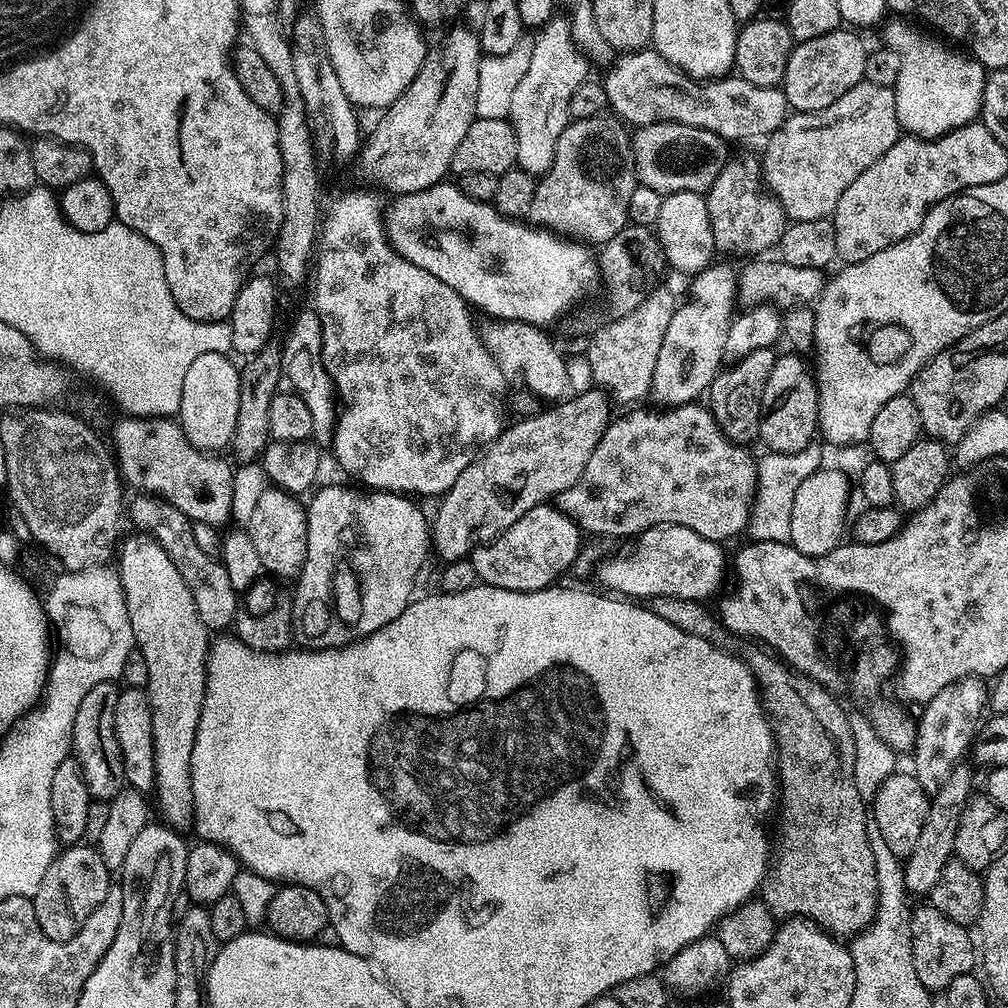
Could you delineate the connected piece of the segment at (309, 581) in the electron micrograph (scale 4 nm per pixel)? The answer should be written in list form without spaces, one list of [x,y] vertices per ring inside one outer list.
[[[340,484],[319,488],[311,493],[312,501],[306,504],[306,562],[295,581],[296,593],[290,596],[291,639],[297,640],[301,649],[313,652],[344,648],[394,622],[412,603],[416,579],[424,568],[424,559],[430,556],[430,520],[427,515],[424,517],[415,499],[398,492],[343,488]]]

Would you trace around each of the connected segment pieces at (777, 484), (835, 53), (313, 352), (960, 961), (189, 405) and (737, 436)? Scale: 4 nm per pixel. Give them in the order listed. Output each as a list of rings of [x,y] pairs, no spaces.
[[[812,441],[802,451],[794,454],[766,452],[757,461],[756,500],[752,505],[748,534],[752,540],[790,542],[790,517],[794,495],[798,486],[806,477],[819,471],[823,465],[822,448],[817,441]]]
[[[837,30],[830,34],[822,34],[822,38],[810,38],[799,41],[793,47],[790,58],[786,62],[786,74],[782,85],[789,109],[797,112],[813,112],[830,106],[830,102],[838,102],[850,86],[864,79],[866,58],[869,49],[855,36],[855,31]]]
[[[307,310],[292,326],[292,333],[288,336],[288,345],[282,351],[282,372],[290,383],[291,391],[295,392],[310,406],[310,414],[314,417],[313,437],[317,441],[331,441],[338,415],[338,404],[334,399],[332,380],[328,377],[328,371],[324,363],[320,361],[322,354],[322,326],[315,311]]]
[[[925,906],[911,913],[910,934],[912,935],[912,957],[914,958],[914,970],[918,970],[918,982],[926,986],[929,992],[940,992],[954,978],[967,976],[977,967],[978,952],[974,947],[974,940],[968,937],[969,929],[965,925],[946,918],[931,906]]]
[[[219,350],[198,354],[194,363],[186,369],[186,379],[182,381],[182,406],[178,423],[189,442],[200,452],[223,453],[223,448],[233,443],[236,434],[241,369],[238,364],[236,368],[237,361],[231,355],[228,356],[223,356]]]
[[[773,349],[754,350],[752,354],[746,354],[746,358],[729,363],[721,370],[706,393],[712,417],[718,422],[722,434],[735,444],[751,445],[751,440],[755,441],[760,435],[760,399],[762,390],[766,390],[766,378],[770,378],[770,370],[774,370],[776,358],[777,353]]]

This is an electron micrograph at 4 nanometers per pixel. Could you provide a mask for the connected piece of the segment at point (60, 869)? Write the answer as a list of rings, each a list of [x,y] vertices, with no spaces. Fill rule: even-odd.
[[[81,842],[65,847],[50,862],[50,870],[42,877],[36,895],[31,897],[34,914],[42,934],[54,942],[66,942],[82,930],[86,918],[102,906],[106,894],[113,888],[113,873],[95,847]],[[88,847],[88,848],[87,848]]]

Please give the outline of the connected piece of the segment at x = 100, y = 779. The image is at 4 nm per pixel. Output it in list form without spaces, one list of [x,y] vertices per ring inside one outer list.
[[[107,680],[94,686],[94,690],[86,690],[86,698],[82,698],[78,714],[74,714],[72,752],[75,760],[80,763],[84,781],[93,800],[111,801],[126,788],[122,750],[114,734],[114,708],[118,706],[121,693],[121,689],[116,687],[113,681]]]

